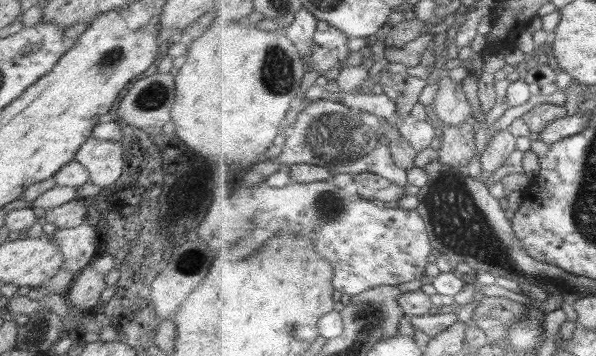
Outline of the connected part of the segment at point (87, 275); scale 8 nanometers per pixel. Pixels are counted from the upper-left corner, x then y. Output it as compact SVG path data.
M91 263L84 267L65 294L68 304L82 313L90 312L99 303L100 294L106 290L104 276L102 272L96 271Z

